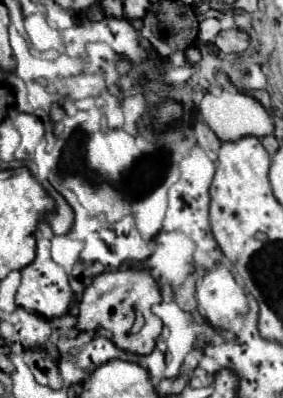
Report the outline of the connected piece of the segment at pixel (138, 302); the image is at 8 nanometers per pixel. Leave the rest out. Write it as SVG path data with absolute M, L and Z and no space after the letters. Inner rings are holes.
M117 269L117 271L105 271L93 279L93 283L85 289L81 303L79 303L79 321L77 329L97 329L99 325L107 331L111 331L113 341L119 349L137 353L137 355L149 355L157 339L161 337L163 331L163 321L151 311L153 305L159 305L161 299L161 289L157 281L153 279L149 269ZM135 311L139 311L145 317L145 325L141 327L139 333L131 335L131 325Z

